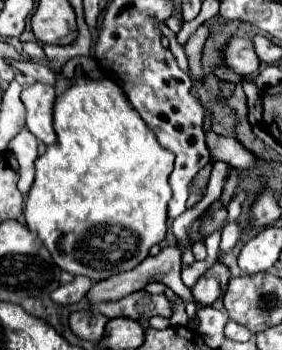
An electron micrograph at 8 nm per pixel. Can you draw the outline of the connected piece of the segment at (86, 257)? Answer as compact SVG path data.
M89 75L75 77L69 89L55 101L53 127L57 143L47 147L45 155L35 161L35 183L23 211L27 227L39 235L53 261L67 273L85 275L97 283L135 269L149 255L149 249L161 243L167 233L173 153L159 145L155 133L131 107L125 91L111 79L93 79Z

